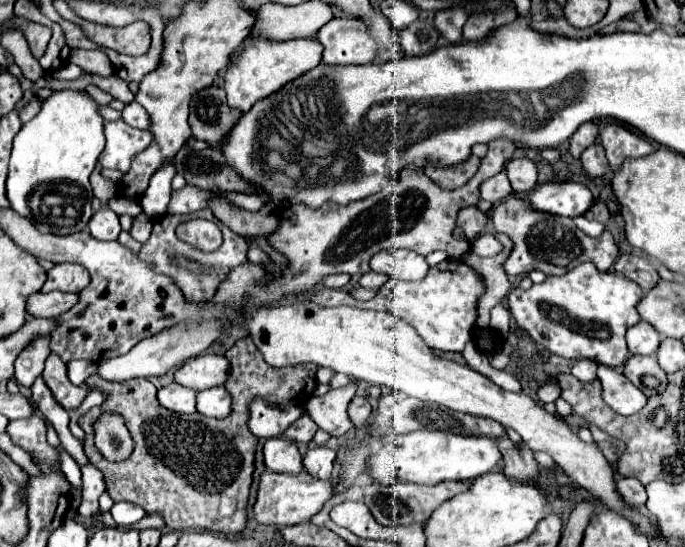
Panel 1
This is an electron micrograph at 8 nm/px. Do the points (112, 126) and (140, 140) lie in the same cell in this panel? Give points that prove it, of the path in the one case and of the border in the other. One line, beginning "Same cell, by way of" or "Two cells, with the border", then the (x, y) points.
Same cell, by way of (134, 147)

